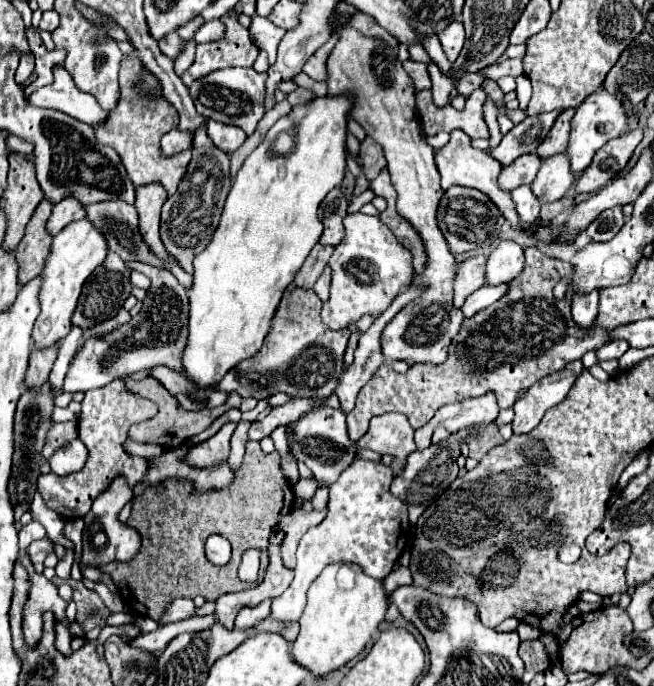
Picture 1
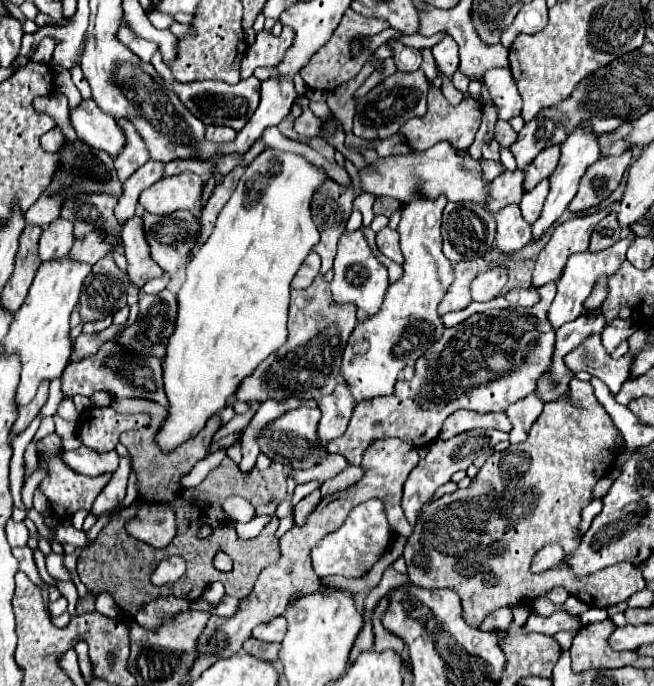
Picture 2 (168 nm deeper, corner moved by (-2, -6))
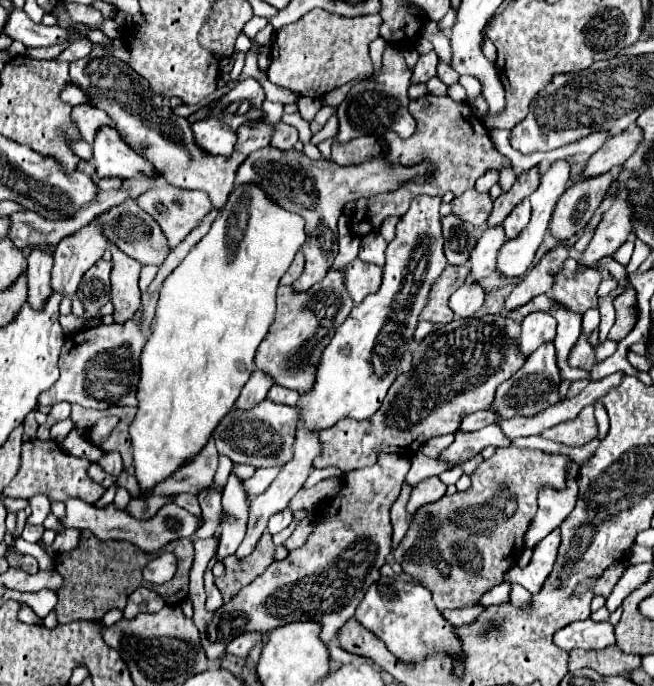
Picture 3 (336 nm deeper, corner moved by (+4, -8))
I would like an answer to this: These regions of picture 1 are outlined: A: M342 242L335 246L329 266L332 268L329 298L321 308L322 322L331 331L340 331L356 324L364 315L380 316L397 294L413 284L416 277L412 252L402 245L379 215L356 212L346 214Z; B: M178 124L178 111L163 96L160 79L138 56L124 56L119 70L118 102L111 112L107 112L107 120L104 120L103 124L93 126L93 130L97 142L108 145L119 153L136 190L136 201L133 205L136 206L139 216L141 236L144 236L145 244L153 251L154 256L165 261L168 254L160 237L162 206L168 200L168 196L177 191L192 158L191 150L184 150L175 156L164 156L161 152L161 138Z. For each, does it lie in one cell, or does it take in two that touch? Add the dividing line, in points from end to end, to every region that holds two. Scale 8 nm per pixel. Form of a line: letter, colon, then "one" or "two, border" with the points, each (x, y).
A: one
B: two, border (135, 188), (143, 184), (160, 183), (168, 195)

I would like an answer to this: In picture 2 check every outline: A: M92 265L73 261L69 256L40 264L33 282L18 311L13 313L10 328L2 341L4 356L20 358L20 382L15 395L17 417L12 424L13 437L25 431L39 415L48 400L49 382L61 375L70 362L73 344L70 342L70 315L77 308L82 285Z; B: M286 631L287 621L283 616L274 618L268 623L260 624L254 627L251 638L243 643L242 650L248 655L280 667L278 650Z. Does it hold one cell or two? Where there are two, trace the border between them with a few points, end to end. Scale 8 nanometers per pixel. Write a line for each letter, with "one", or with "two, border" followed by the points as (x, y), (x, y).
A: two, border (48, 382), (43, 381), (37, 387), (31, 400), (17, 408)
B: two, border (251, 638), (264, 642), (279, 642)

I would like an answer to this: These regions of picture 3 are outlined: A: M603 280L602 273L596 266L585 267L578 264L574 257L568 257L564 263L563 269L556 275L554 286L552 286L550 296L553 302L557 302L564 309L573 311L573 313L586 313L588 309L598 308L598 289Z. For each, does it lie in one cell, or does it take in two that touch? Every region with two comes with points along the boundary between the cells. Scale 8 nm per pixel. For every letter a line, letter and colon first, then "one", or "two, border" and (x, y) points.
A: one

